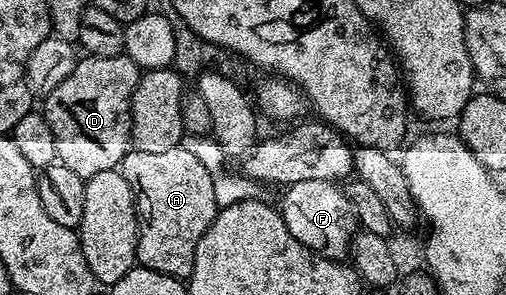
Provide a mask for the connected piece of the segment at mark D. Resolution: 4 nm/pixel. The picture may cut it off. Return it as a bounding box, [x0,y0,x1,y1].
[44,55,140,179]

